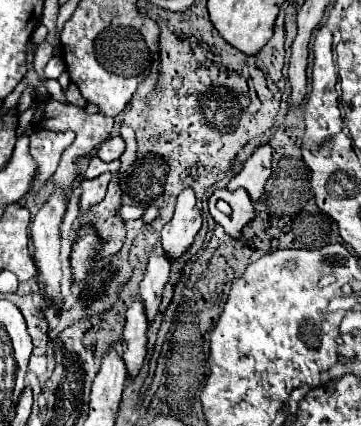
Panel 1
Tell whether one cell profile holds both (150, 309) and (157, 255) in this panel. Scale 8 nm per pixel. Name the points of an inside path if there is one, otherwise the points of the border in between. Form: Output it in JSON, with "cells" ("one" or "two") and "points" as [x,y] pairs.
{"cells":"one","points":[[148,282]]}

